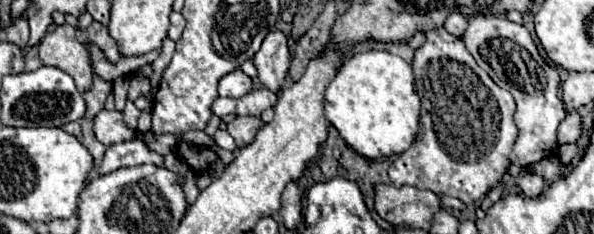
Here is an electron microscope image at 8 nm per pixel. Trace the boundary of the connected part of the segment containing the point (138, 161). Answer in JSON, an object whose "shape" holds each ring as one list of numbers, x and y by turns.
{"shape":[[133,139,133,141,125,141,125,143,117,143,105,149,103,155,103,163,99,167,99,175,111,173,115,169,121,167,135,167,135,165,143,165,143,163,155,163,155,165,163,165,163,157,159,153,153,153,143,141]]}

